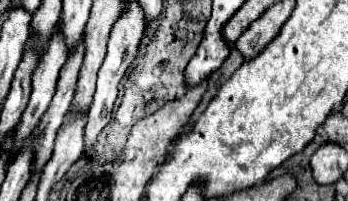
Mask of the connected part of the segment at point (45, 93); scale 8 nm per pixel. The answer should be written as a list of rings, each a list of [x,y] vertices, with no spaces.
[[[60,23],[56,25],[56,31],[48,39],[44,53],[40,57],[40,63],[36,67],[36,73],[32,73],[32,95],[28,101],[28,109],[22,113],[20,129],[16,129],[16,149],[20,149],[24,137],[32,135],[32,129],[40,123],[40,117],[48,109],[52,101],[52,93],[56,89],[56,77],[68,57],[66,39],[60,33]]]

